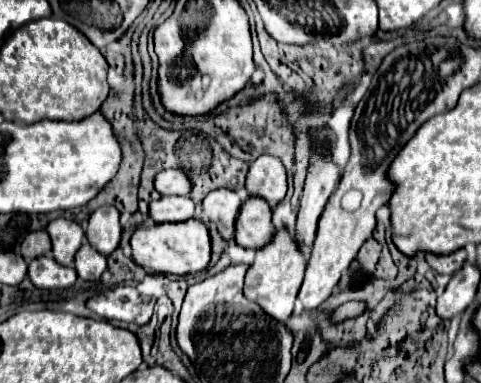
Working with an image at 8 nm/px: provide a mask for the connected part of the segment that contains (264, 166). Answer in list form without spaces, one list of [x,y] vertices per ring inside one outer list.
[[[258,156],[250,164],[246,190],[250,196],[260,196],[268,202],[280,202],[288,190],[286,168],[276,156]]]

